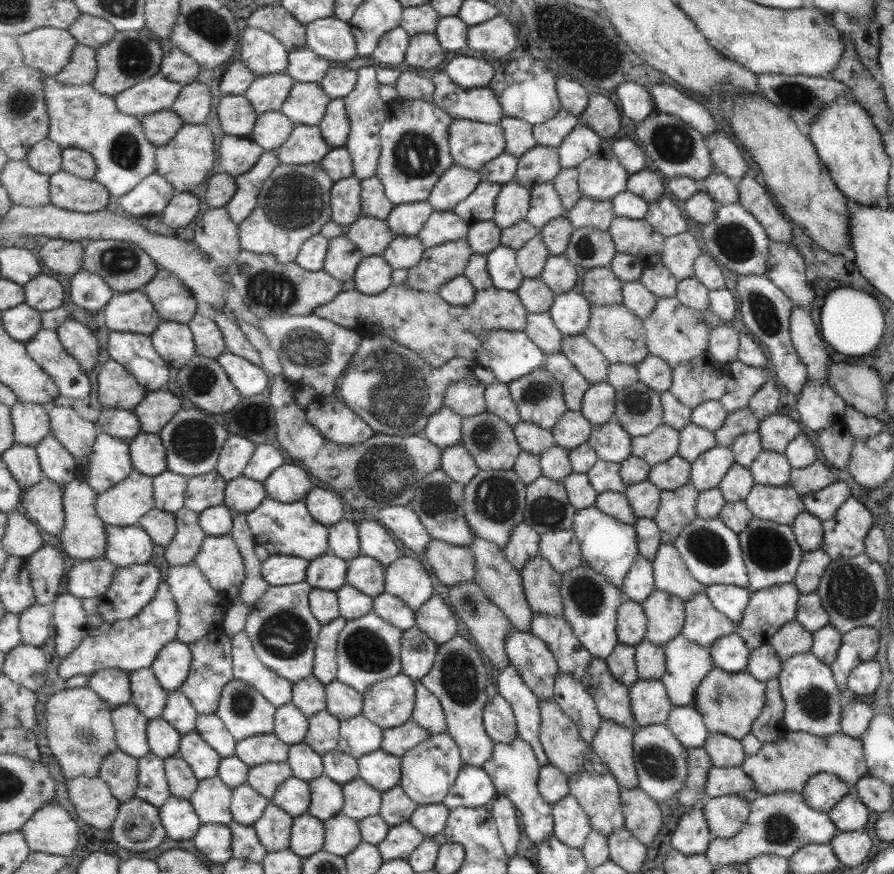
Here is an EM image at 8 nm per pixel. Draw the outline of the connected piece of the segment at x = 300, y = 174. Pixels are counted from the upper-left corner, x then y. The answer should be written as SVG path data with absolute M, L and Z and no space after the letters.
M320 162L303 165L281 163L265 181L254 211L240 224L241 249L254 254L275 256L281 264L295 261L305 241L319 234L332 220L333 185L335 181Z

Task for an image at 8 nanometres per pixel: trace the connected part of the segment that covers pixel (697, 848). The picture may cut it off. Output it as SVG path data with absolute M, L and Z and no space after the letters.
M692 808L688 812L684 811L670 838L672 848L685 854L705 852L709 844L707 825L702 809Z

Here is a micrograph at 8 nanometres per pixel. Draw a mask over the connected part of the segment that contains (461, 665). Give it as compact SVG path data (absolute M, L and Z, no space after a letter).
M457 635L451 641L438 645L438 655L431 672L420 679L437 698L440 698L448 720L448 733L460 746L465 765L484 767L494 753L496 742L483 726L483 708L489 700L487 684L491 675L473 644L469 644L467 638Z

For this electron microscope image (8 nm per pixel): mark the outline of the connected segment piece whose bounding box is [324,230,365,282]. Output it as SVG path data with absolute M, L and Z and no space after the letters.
M346 230L341 236L330 240L330 250L324 269L335 278L351 281L356 276L357 267L365 254L359 246L347 238Z

